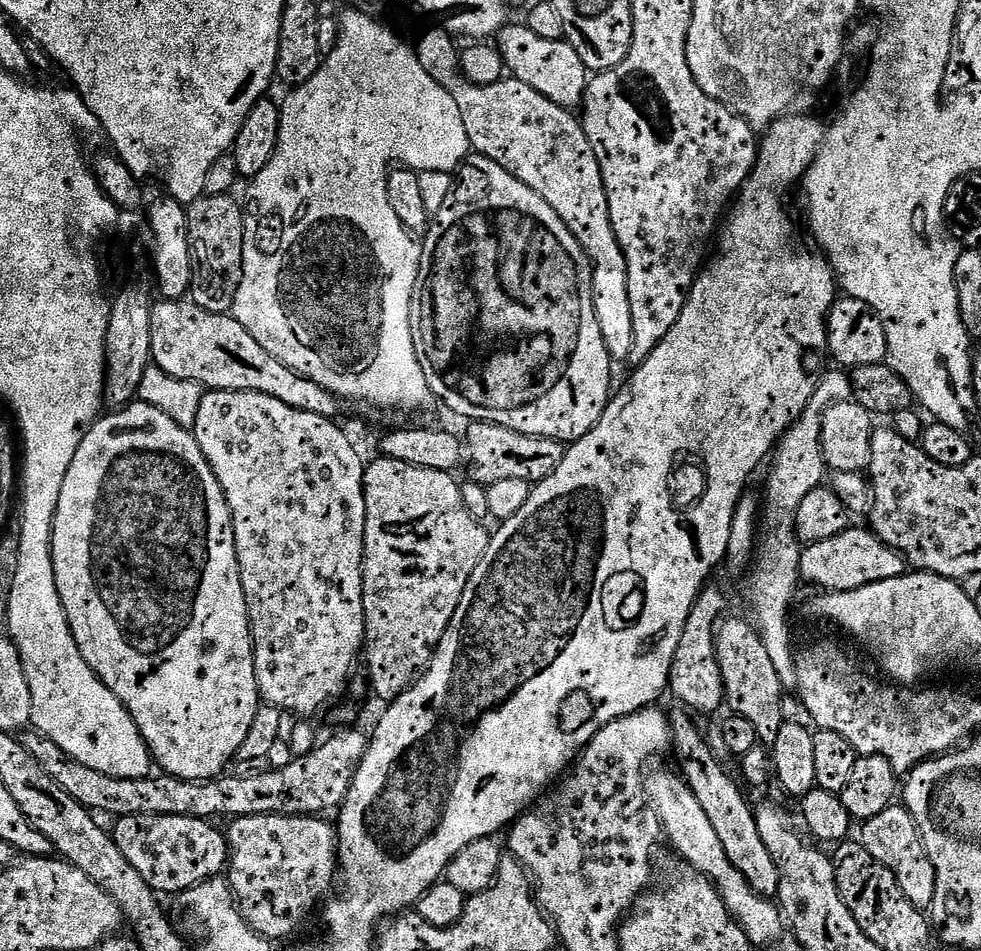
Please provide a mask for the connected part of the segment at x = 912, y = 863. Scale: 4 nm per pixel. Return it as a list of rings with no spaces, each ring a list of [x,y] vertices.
[[[899,803],[891,804],[859,821],[860,833],[854,836],[855,843],[861,844],[878,863],[892,871],[896,885],[904,891],[904,896],[910,903],[926,906],[932,901],[933,869],[918,843],[916,823],[913,822],[907,807]]]

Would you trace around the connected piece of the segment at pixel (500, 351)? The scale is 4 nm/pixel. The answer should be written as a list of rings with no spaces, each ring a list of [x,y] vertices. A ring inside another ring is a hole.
[[[486,188],[486,194],[462,194],[460,200],[447,198],[441,204],[441,208],[434,212],[430,223],[426,229],[426,235],[422,240],[423,251],[420,253],[420,276],[416,280],[416,294],[412,298],[412,312],[420,312],[420,304],[432,304],[432,308],[428,308],[428,320],[432,320],[432,324],[428,324],[428,328],[432,328],[432,332],[428,332],[428,336],[424,336],[424,340],[428,340],[428,360],[432,360],[432,372],[484,372],[488,376],[496,376],[498,378],[498,396],[490,396],[484,402],[492,404],[492,408],[504,408],[504,404],[520,404],[520,400],[528,400],[528,396],[538,394],[545,387],[543,385],[551,378],[561,362],[568,365],[564,368],[564,373],[557,378],[549,387],[543,389],[543,399],[539,403],[532,404],[532,407],[521,408],[515,412],[489,411],[481,406],[482,402],[478,399],[469,401],[470,408],[477,408],[475,419],[480,422],[490,424],[501,424],[507,428],[518,430],[522,434],[530,434],[531,436],[545,436],[551,440],[561,442],[571,441],[573,438],[579,438],[592,427],[600,418],[601,411],[610,399],[610,391],[608,387],[612,384],[612,367],[614,361],[612,356],[606,350],[606,344],[602,338],[602,330],[598,330],[598,318],[594,314],[594,306],[591,305],[584,312],[582,322],[578,322],[578,338],[572,336],[556,336],[556,330],[552,330],[554,336],[544,336],[544,306],[542,306],[542,250],[526,250],[526,248],[538,248],[538,242],[544,240],[542,234],[548,234],[548,228],[532,214],[522,212],[522,208],[510,208],[508,204],[500,204],[500,198],[496,196],[492,200],[490,190]],[[464,196],[486,196],[488,198],[488,210],[476,210],[476,202],[468,202]],[[566,350],[572,350],[572,355],[566,355]]]

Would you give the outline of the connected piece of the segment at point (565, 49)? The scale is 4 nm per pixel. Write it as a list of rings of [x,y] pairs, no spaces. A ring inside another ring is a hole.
[[[510,22],[510,44],[510,63],[506,66],[515,79],[526,82],[526,86],[538,90],[538,94],[550,98],[550,102],[560,108],[576,110],[583,105],[584,93],[590,83],[590,70],[567,39],[538,38],[538,34],[523,23]]]

